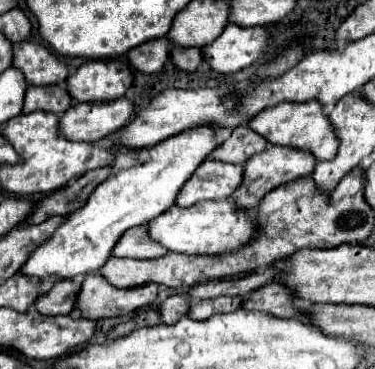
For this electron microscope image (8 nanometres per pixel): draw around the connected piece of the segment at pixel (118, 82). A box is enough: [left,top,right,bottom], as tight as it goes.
[68,59,132,103]

